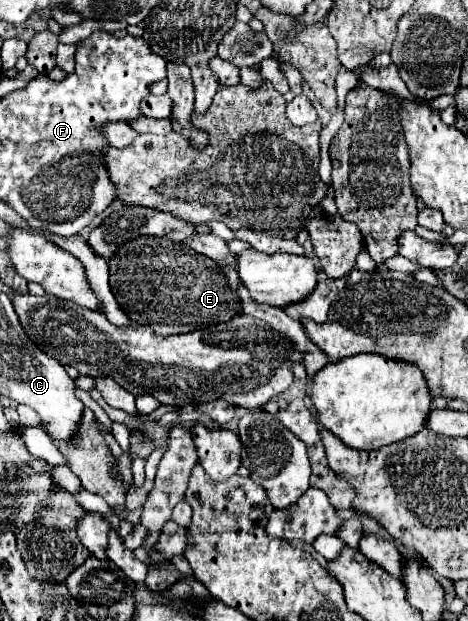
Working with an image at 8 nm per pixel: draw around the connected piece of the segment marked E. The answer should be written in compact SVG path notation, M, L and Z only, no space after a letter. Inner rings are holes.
M155 237L133 239L133 243L125 243L111 257L109 271L111 271L109 281L111 281L113 295L115 295L117 303L125 309L125 315L133 323L151 327L161 337L197 331L211 323L221 323L221 321L233 319L237 313L241 313L239 297L227 287L223 273L219 271L219 265L213 259L207 259L207 257L197 255L195 251L183 247L183 243L171 243L169 239L155 239Z

